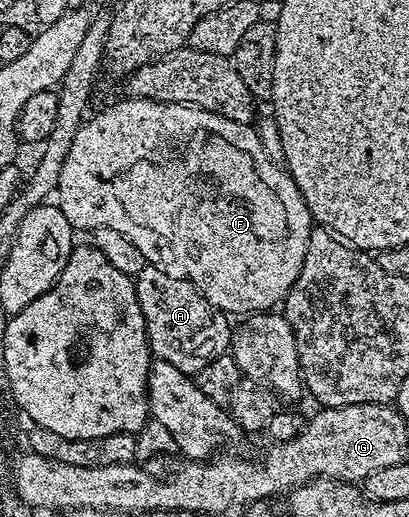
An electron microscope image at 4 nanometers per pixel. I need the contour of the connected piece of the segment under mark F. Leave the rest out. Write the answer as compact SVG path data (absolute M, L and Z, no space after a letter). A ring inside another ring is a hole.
M127 96L121 99L121 102L106 107L101 114L94 115L92 119L89 117L78 128L77 136L74 137L70 152L62 166L55 193L60 196L60 211L66 216L66 220L70 220L73 231L91 232L98 228L114 228L114 232L122 232L122 236L126 236L126 240L130 240L130 244L134 244L138 247L138 252L142 252L147 265L166 272L166 276L184 278L190 284L194 284L194 288L200 290L213 310L225 315L251 316L279 307L290 292L294 280L298 280L302 272L302 260L306 260L306 248L310 244L310 236L314 229L310 208L287 169L279 162L272 162L270 156L266 156L255 129L249 124L238 123L224 115L216 115L200 107L182 103L155 102L149 98Z

